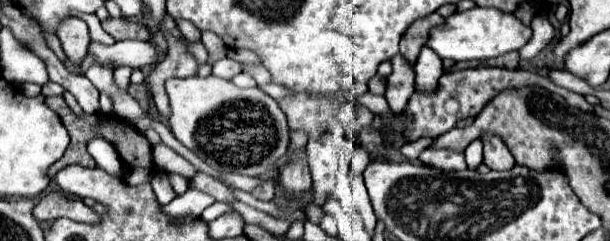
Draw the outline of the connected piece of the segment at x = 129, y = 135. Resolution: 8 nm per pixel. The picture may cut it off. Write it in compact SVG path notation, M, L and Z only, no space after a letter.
M48 96L48 98L46 98L46 104L62 118L62 122L64 122L68 134L70 134L70 146L68 146L66 154L64 154L54 166L50 166L48 176L54 176L56 170L60 170L60 168L64 168L64 166L70 166L70 164L82 164L82 166L90 166L90 168L92 168L96 162L94 162L94 158L88 154L88 150L86 150L86 146L88 146L88 142L90 142L92 138L106 138L106 140L116 148L116 152L120 154L124 166L128 166L130 170L136 170L136 168L154 170L152 144L148 142L148 138L146 138L140 130L136 130L132 124L128 124L128 120L124 120L124 118L120 118L120 116L116 116L116 114L102 114L102 112L76 116L76 114L68 108L68 104L64 102L62 96Z

